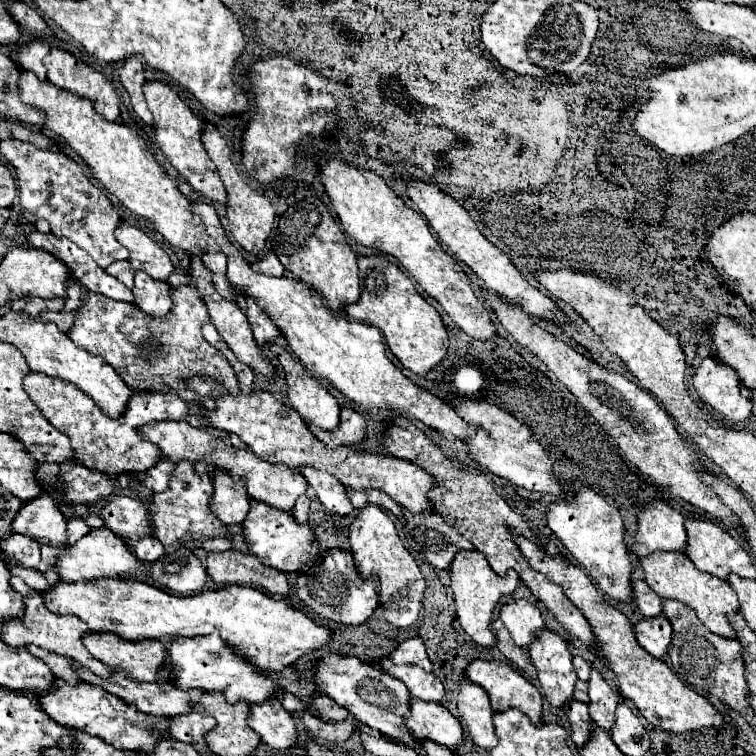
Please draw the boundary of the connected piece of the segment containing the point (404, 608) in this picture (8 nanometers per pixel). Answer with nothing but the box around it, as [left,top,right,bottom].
[349,506,425,628]

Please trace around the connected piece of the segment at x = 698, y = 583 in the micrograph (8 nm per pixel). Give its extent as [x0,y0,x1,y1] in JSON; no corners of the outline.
[639,552,739,638]

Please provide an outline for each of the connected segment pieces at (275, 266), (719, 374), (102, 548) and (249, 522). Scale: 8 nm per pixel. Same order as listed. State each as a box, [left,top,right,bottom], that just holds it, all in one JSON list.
[[253,252,285,276],[693,356,751,420],[55,528,147,582],[243,500,319,572]]

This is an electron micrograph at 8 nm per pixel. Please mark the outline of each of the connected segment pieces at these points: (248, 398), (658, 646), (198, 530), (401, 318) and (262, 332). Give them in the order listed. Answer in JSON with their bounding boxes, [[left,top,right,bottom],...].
[[187,376,433,512],[635,614,671,658],[149,460,229,554],[345,256,449,376],[245,300,279,346]]

